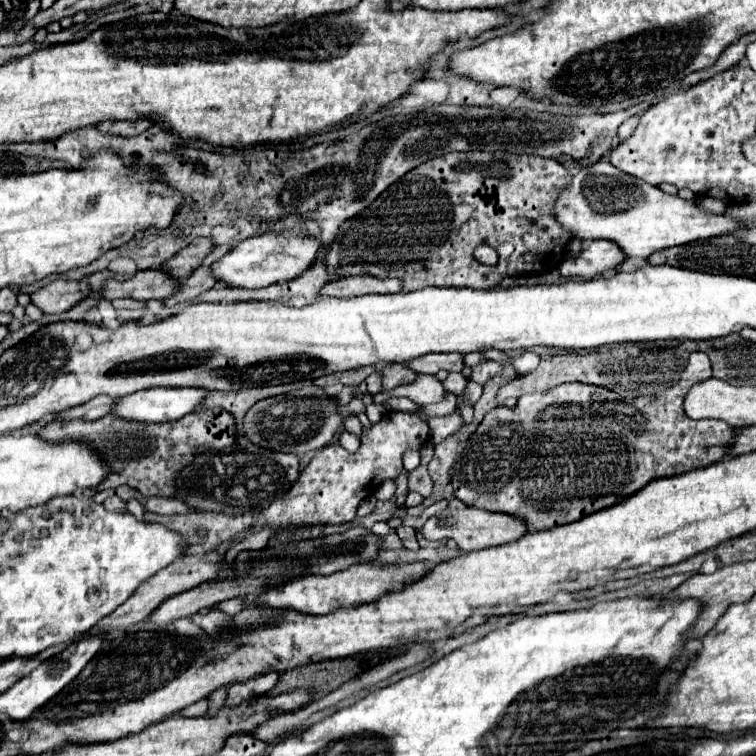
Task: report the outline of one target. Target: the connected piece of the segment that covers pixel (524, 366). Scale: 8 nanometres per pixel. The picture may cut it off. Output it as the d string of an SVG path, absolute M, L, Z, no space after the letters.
M526 351L524 355L520 355L520 357L516 357L516 359L512 361L516 373L520 373L520 375L526 375L526 373L530 373L532 369L536 369L538 363L540 363L540 357L538 357L536 353L530 353L530 351Z

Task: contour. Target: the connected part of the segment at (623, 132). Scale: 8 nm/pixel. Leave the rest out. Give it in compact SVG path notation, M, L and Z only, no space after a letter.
M630 117L628 121L624 121L622 125L620 125L620 129L618 129L618 137L620 137L620 141L624 141L624 139L628 139L632 133L634 133L634 129L636 129L636 125L638 125L638 117Z

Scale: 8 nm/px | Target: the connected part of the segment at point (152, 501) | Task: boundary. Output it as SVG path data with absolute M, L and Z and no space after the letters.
M150 497L146 509L150 509L152 513L158 513L158 515L172 515L172 513L184 513L184 515L188 515L188 513L196 513L198 511L194 507L188 507L182 501L160 499L160 497Z

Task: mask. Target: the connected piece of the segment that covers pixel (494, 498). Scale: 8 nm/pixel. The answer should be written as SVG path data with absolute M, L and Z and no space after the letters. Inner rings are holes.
M696 351L690 355L682 379L658 397L638 397L620 401L618 395L606 387L586 383L564 383L544 393L524 395L522 399L518 399L514 409L496 407L486 413L484 421L468 437L460 459L452 467L450 483L454 489L454 497L470 507L520 515L528 521L528 529L532 533L578 521L594 511L620 503L652 479L672 477L692 469L708 467L726 455L728 441L734 437L732 427L724 421L694 421L682 411L684 393L692 385L708 377L712 377L710 359L704 353ZM510 411L522 417L520 423L498 421L500 415Z

